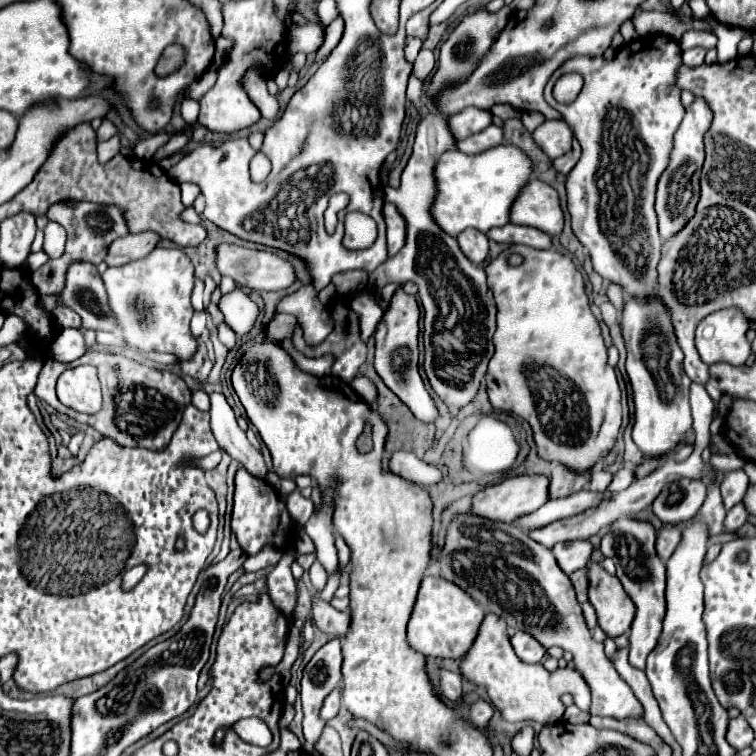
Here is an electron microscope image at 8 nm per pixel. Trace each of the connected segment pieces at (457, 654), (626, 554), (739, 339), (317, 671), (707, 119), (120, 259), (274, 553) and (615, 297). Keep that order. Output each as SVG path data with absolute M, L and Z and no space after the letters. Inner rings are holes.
M426 575L420 583L418 597L406 625L406 641L418 653L426 657L452 657L460 659L472 647L476 637L476 629L480 629L480 621L484 619L484 609L464 593L452 581L446 581L440 575Z
M620 517L612 527L610 535L604 535L600 551L604 557L610 557L616 563L618 569L618 579L622 581L626 593L636 605L636 615L630 625L630 635L628 635L628 661L636 669L646 667L646 657L648 653L656 647L656 641L660 637L662 629L662 619L666 613L666 601L664 601L664 589L666 589L666 567L656 555L656 531L650 523L646 521L636 521L630 517Z
M724 309L708 315L696 329L696 349L706 365L728 361L744 365L752 349L746 339L750 323L738 309Z
M332 639L328 641L324 647L320 647L314 657L308 661L308 665L304 667L304 675L302 675L302 687L300 687L300 699L302 699L302 711L304 711L304 745L302 749L306 753L314 753L314 745L322 735L322 729L326 725L326 721L320 719L320 707L324 697L338 687L342 673L340 673L340 665L342 665L342 651L340 651L340 639Z
M696 97L694 103L686 109L686 117L676 131L674 137L674 149L670 153L670 163L664 169L664 173L658 179L658 191L656 191L656 213L658 213L658 225L662 239L672 237L672 233L678 233L692 217L696 203L700 199L700 183L698 177L704 163L704 133L710 129L712 123L712 109L704 101L704 97Z
M128 233L126 237L118 237L108 247L104 261L108 267L120 267L130 261L144 259L156 247L158 239L160 237L156 237L156 233Z
M266 545L256 555L246 557L244 571L258 571L258 569L264 569L264 567L274 567L280 561L280 557L282 557L282 551L280 549L276 549L272 545Z
M608 283L608 289L606 289L606 295L608 295L608 299L616 305L616 309L618 311L622 311L622 307L624 307L624 291L622 291L622 287L620 285L616 285L616 283Z

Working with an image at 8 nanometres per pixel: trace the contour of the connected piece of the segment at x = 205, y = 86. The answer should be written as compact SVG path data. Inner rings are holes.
M208 71L208 73L204 73L198 81L194 81L192 85L190 85L190 89L186 91L186 97L190 97L190 99L200 99L212 85L214 85L214 81L216 81L216 71Z

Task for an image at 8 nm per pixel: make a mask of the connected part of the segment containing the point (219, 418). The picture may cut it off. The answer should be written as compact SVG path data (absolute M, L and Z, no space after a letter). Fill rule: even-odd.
M212 393L210 395L210 401L212 401L212 407L210 407L212 433L214 433L216 441L220 443L220 447L232 459L240 461L250 475L264 479L266 473L268 473L268 469L264 465L262 453L248 443L246 433L238 427L236 417L234 417L234 411L228 405L226 397L220 395L220 393Z

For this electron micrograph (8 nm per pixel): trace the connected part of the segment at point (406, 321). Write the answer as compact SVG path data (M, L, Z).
M402 287L394 293L394 299L388 307L388 311L384 313L382 321L376 327L374 339L376 339L376 357L374 357L374 369L376 373L382 377L382 381L386 383L386 387L404 403L408 405L408 409L414 413L414 417L426 425L434 423L440 413L438 407L434 405L434 399L430 397L430 391L424 385L424 379L420 375L418 369L418 337L420 333L419 327L420 309L418 309L418 301L412 295L406 295L402 291Z

